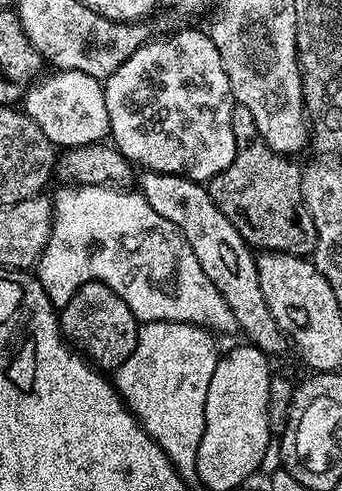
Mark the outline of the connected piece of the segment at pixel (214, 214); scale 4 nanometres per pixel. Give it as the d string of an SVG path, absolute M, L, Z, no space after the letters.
M144 170L141 175L139 193L144 195L158 216L166 216L166 220L170 220L170 224L182 232L198 264L202 264L202 272L206 272L210 284L218 288L237 318L239 333L245 334L248 337L245 339L266 355L282 353L286 347L286 338L281 334L274 316L270 316L270 308L263 299L256 267L257 255L253 247L245 242L238 228L234 228L232 221L221 212L218 204L214 204L207 185L177 174L159 174L153 170Z

